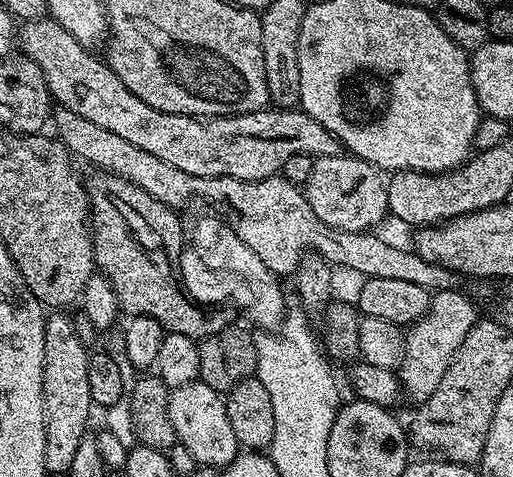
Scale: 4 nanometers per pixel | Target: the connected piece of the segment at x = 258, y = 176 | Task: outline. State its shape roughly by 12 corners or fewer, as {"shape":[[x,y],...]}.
{"shape":[[51,16],[19,45],[57,107],[195,178],[341,153],[299,108],[150,108]]}

